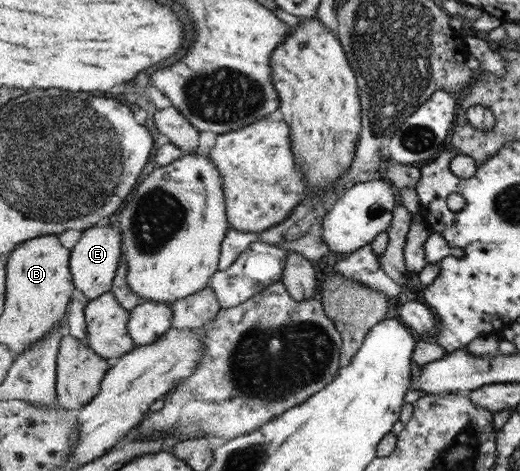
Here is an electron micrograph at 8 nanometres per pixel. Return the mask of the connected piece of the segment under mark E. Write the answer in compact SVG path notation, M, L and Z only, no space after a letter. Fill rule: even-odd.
M107 221L84 230L83 238L72 252L72 273L76 277L76 287L83 291L90 301L112 291L116 281L116 270L121 260L121 238L118 223Z

